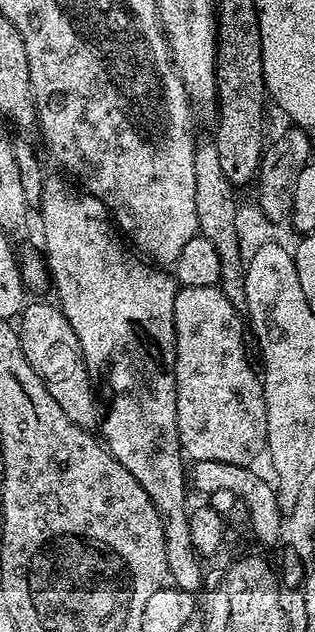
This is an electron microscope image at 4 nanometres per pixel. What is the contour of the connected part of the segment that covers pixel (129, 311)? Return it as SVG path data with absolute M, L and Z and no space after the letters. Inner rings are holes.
M44 177L41 200L37 207L39 222L43 225L41 253L49 271L49 282L53 290L55 286L59 309L69 320L73 332L77 332L77 340L81 344L89 376L92 380L97 379L103 409L102 441L133 476L133 480L137 480L137 484L145 488L145 496L153 500L153 508L157 508L165 532L165 560L170 581L178 589L192 592L191 590L202 584L203 570L199 567L200 553L193 548L192 537L189 536L189 505L187 506L186 502L189 480L185 475L185 466L183 470L185 455L179 445L177 428L177 392L173 373L173 304L177 283L166 269L144 260L124 245L120 235L113 229L105 204L101 204L101 200L86 192L80 192L66 177L63 178Z

